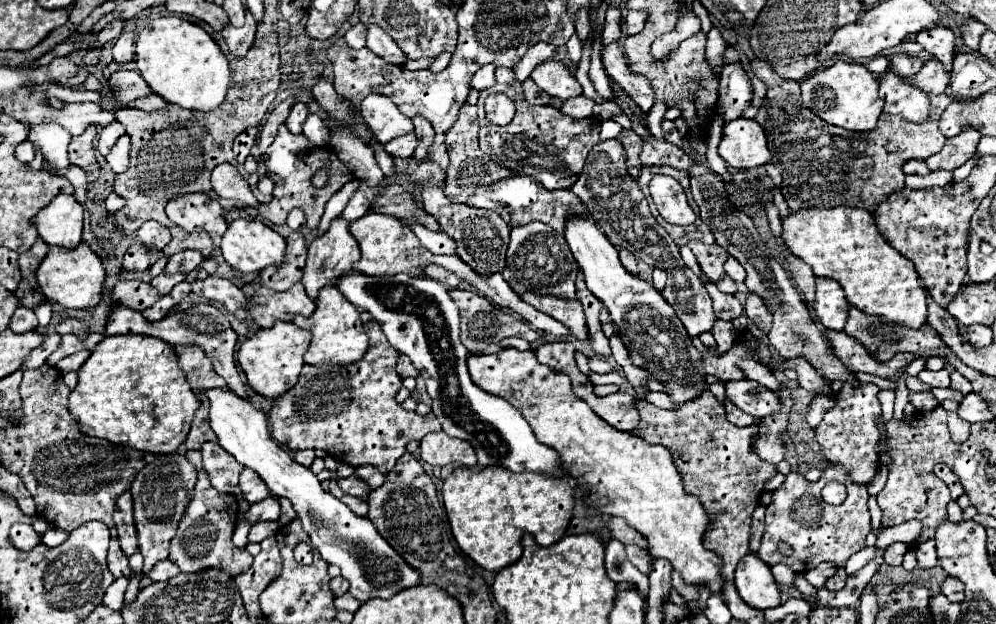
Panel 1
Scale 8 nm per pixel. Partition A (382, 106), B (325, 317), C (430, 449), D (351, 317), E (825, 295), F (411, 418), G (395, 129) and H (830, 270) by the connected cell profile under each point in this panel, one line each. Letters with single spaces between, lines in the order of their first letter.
A G
B D
C
E
F
H

